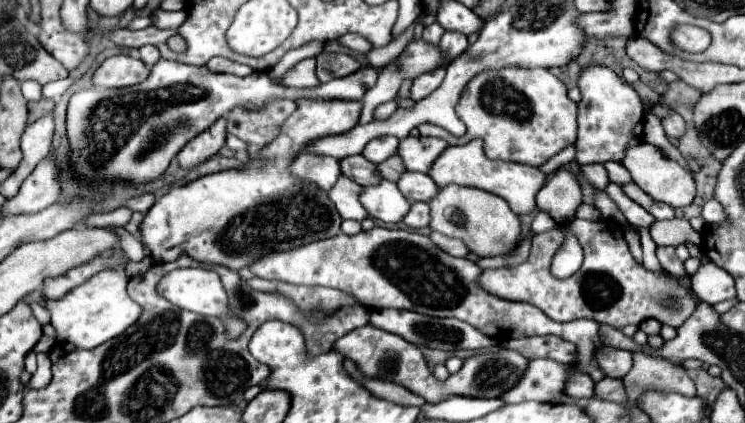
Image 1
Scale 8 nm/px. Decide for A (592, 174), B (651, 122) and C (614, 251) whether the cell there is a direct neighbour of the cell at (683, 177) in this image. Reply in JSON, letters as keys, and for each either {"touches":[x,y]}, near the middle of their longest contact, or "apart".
{"A":"apart","B":{"touches":[666,155]},"C":"apart"}

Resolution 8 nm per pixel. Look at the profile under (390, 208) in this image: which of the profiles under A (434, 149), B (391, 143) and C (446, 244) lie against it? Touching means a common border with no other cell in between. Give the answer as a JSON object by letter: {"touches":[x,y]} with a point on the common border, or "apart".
{"A":"apart","B":"apart","C":"apart"}

